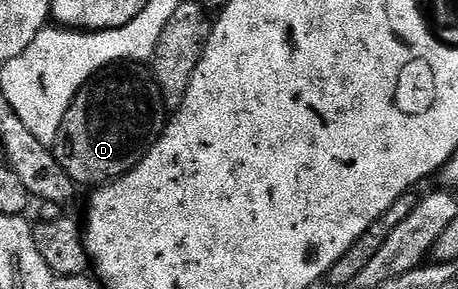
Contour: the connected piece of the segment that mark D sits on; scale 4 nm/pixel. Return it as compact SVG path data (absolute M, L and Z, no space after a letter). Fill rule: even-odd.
M118 63L101 70L75 95L51 148L74 185L100 187L135 168L166 124L167 106L152 72L141 63Z

